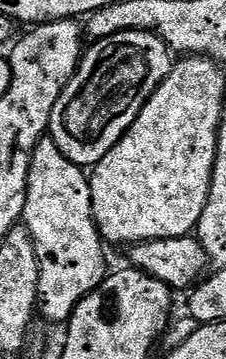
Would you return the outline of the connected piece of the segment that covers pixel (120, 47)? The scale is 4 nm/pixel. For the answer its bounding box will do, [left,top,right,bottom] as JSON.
[49,31,171,165]

